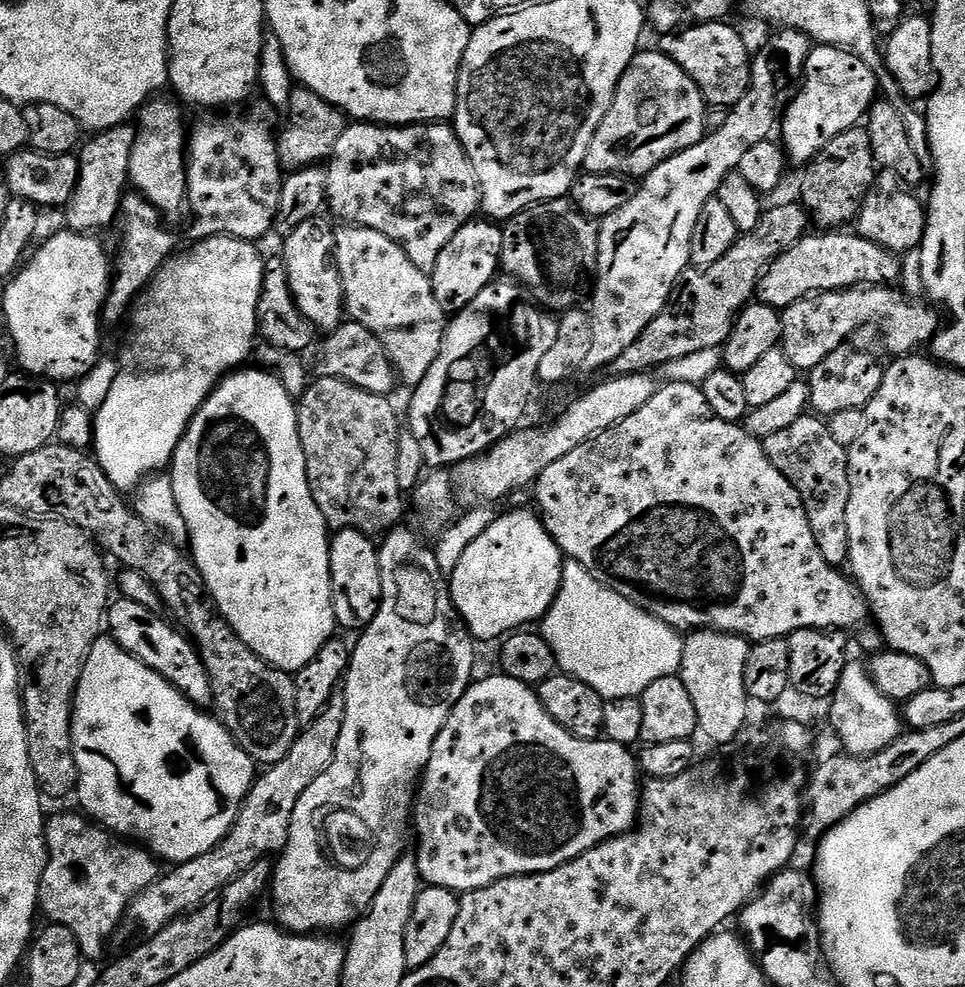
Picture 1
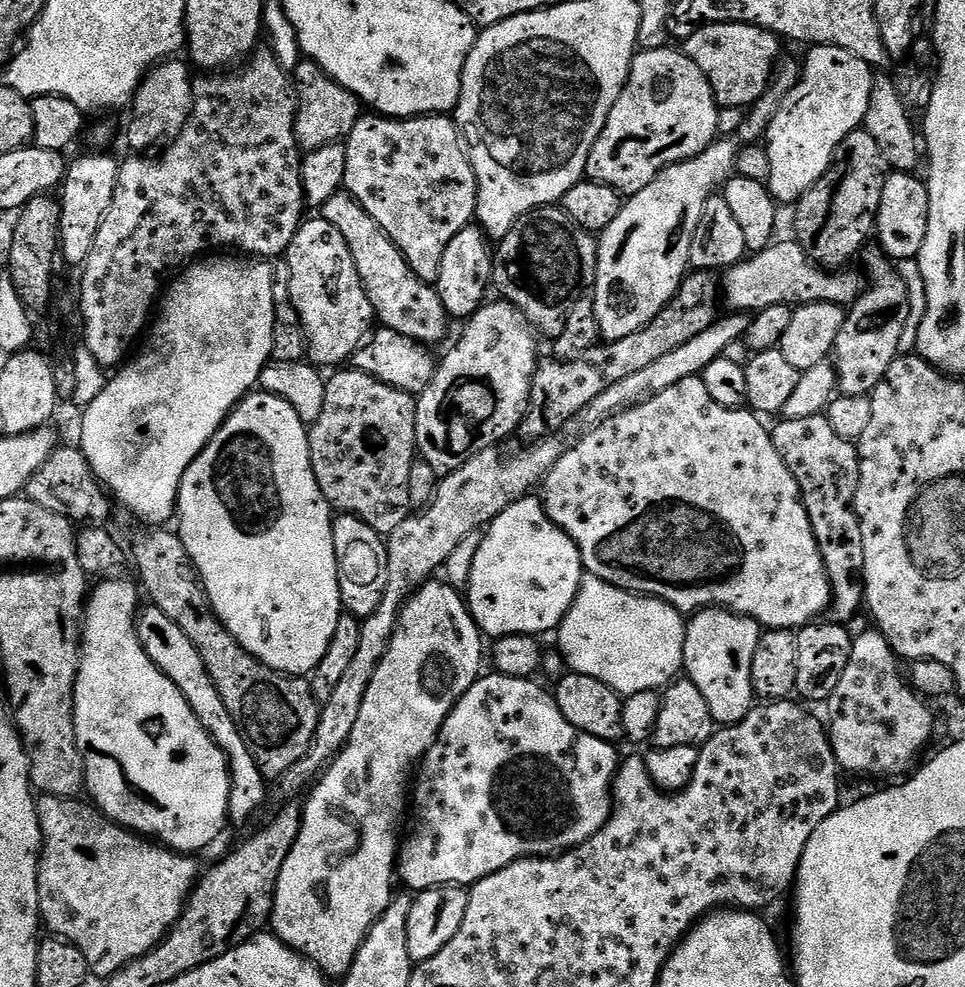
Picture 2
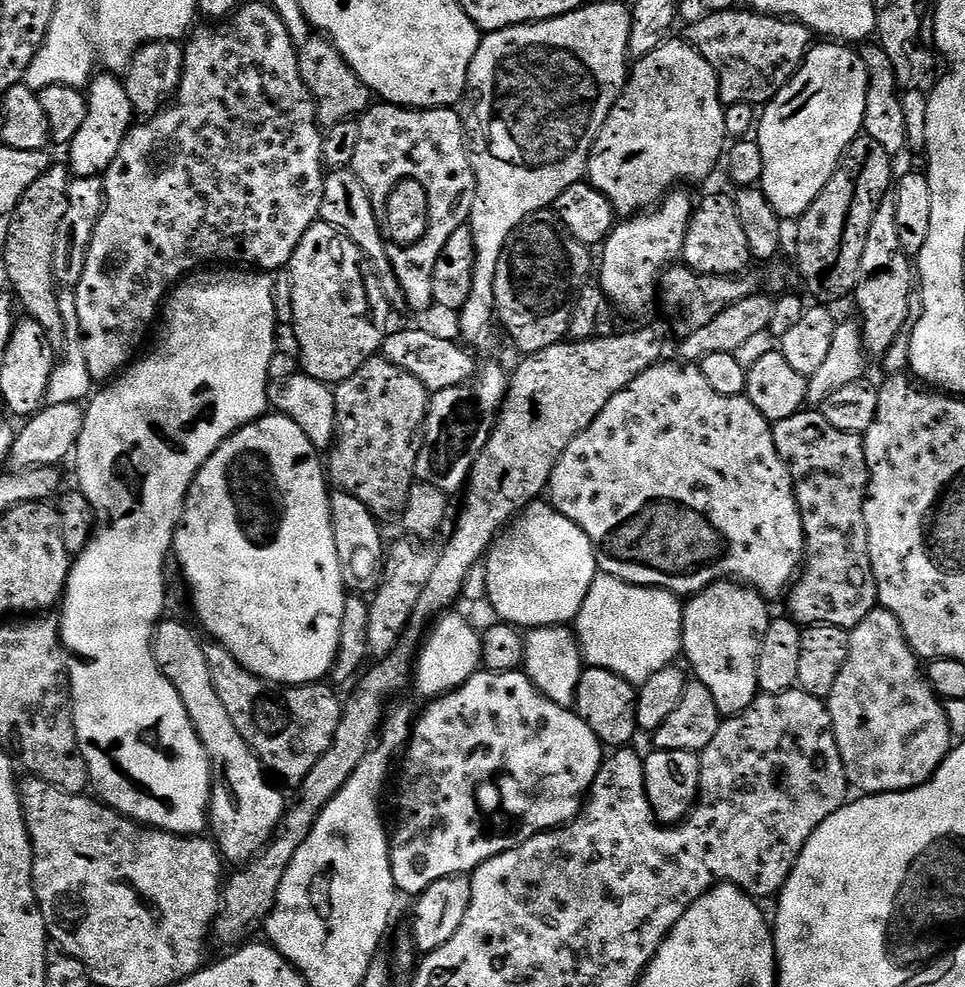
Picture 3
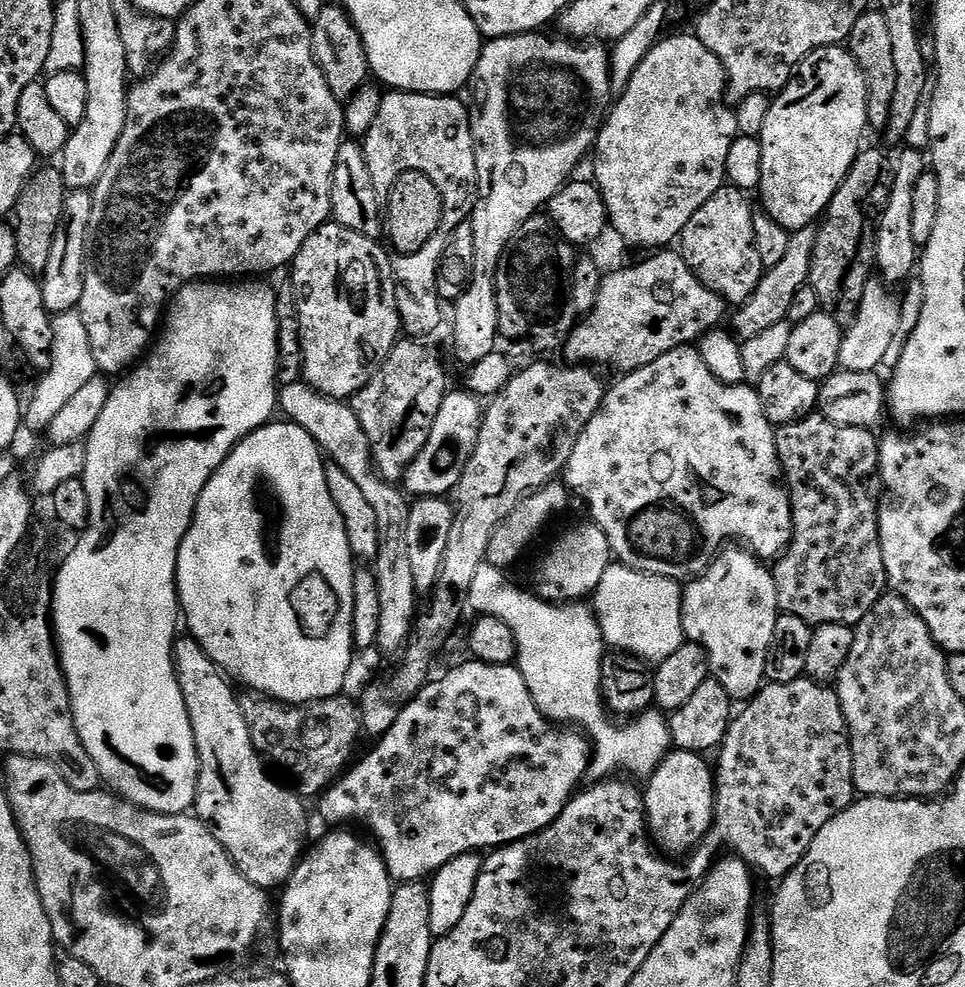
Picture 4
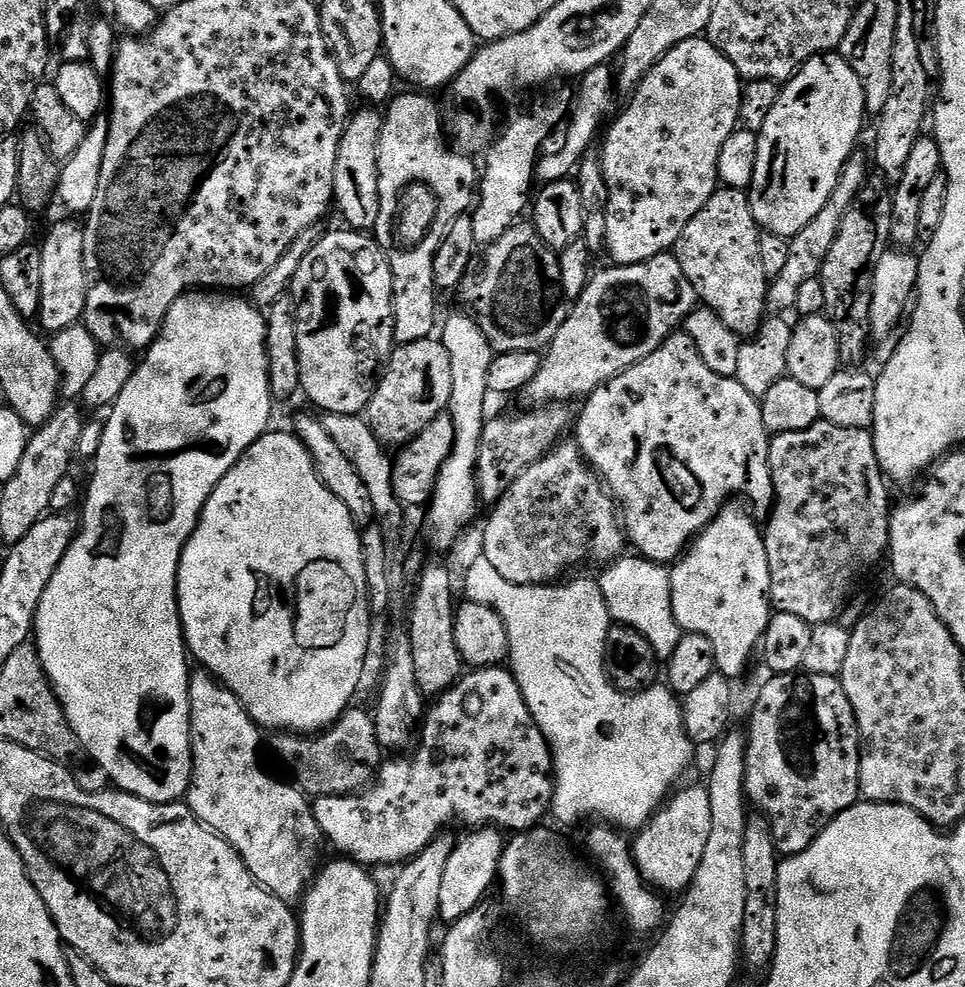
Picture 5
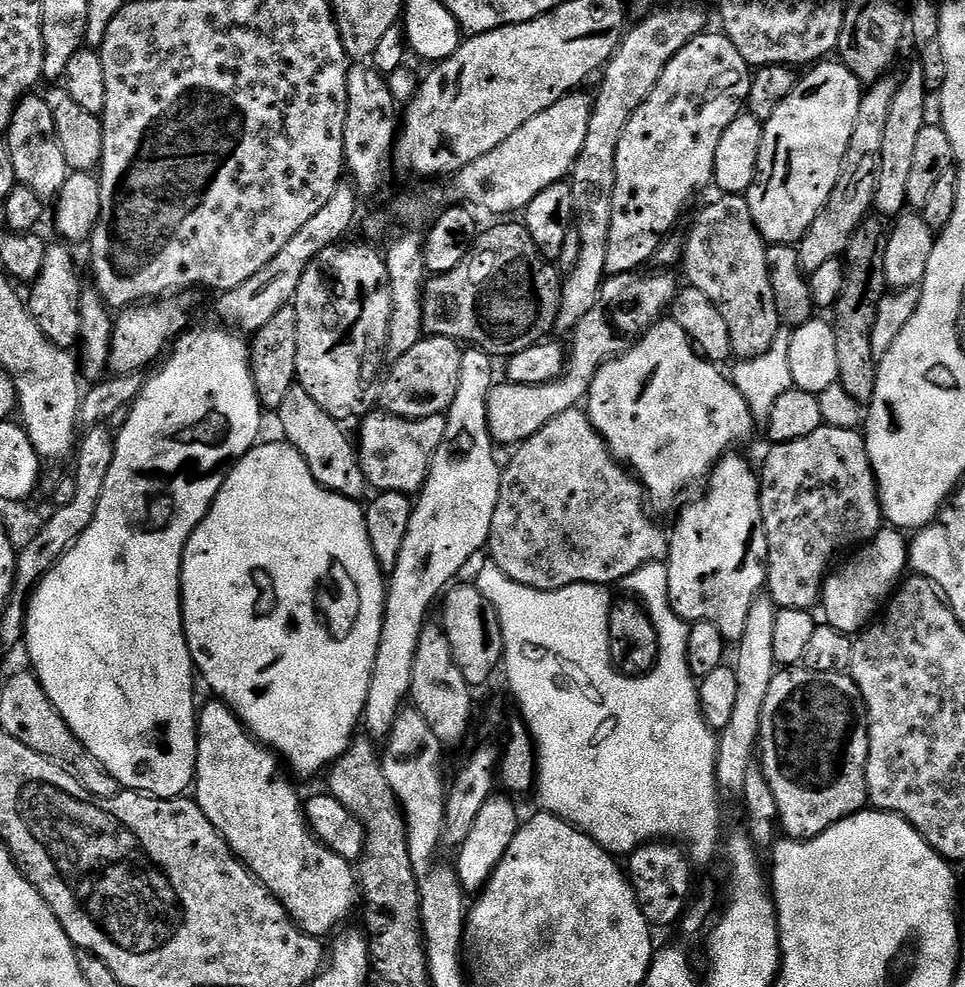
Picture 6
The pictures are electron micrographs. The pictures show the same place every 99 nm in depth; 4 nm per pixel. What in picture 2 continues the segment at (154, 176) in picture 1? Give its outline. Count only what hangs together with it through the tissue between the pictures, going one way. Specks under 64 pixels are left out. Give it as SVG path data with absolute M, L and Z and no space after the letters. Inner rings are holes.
M168 60L157 64L136 89L128 108L130 120L126 128L126 140L131 151L143 152L160 142L167 143L176 139L185 128L193 110L193 77L188 70L189 65L185 61L178 61Z

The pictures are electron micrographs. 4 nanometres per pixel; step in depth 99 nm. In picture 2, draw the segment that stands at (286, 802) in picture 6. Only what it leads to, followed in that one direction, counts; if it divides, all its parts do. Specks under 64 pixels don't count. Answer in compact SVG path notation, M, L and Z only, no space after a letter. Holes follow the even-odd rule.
M151 606L141 607L136 617L136 637L152 659L152 664L178 686L182 698L194 710L194 718L202 722L202 726L210 734L210 738L223 750L228 758L228 772L232 776L230 782L230 798L228 799L229 821L248 820L260 808L264 800L264 784L266 777L254 762L242 734L238 734L238 726L234 726L234 718L230 718L230 710L226 710L226 702L222 702L222 694L218 694L218 686L214 686L214 678L210 678L210 670L206 670L206 662L194 650L190 638L182 634L176 623L170 622L162 610Z

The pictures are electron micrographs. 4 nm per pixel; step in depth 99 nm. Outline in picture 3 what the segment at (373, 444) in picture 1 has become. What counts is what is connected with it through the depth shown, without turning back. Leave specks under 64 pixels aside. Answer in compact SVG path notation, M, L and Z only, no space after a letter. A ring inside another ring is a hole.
M383 355L367 360L353 376L335 385L336 438L326 452L326 475L333 489L358 498L378 518L403 513L416 480L418 454L424 445L430 393L414 374L394 366Z

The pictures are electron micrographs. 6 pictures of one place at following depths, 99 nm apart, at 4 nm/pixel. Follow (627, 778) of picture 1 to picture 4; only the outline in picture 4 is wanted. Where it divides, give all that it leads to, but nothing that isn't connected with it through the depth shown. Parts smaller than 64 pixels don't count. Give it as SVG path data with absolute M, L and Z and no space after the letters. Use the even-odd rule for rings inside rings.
M460 664L452 668L441 680L429 679L424 689L413 700L401 708L394 726L382 737L364 757L361 755L345 771L330 788L319 797L320 816L328 826L356 826L352 824L368 824L372 831L371 839L388 867L388 875L400 884L411 884L431 877L446 862L459 856L479 853L483 850L503 848L505 844L513 844L515 840L525 840L534 836L544 828L548 828L562 814L562 810L581 787L580 779L588 776L590 763L590 744L579 731L568 726L557 726L544 716L534 702L530 690L526 686L526 678L522 678L519 667L512 664Z

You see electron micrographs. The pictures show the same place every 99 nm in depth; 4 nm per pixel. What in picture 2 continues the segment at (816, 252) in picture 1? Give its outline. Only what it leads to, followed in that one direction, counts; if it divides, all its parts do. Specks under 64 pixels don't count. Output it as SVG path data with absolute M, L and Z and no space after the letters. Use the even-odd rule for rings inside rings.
M792 238L779 242L773 242L761 252L749 255L747 258L727 269L722 276L722 300L729 304L729 309L740 314L755 314L764 308L786 304L799 306L801 304L839 304L851 306L858 299L862 291L862 276L859 271L852 270L825 270L819 264L814 264L804 248Z

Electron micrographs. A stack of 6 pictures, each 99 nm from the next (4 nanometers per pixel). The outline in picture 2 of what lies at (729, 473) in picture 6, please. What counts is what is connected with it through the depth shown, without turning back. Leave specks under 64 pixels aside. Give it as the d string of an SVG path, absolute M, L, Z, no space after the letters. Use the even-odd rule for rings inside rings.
M705 608L687 621L684 629L684 666L687 679L702 690L702 698L706 698L706 706L710 706L710 714L717 725L737 724L754 707L752 675L750 666L754 662L754 650L758 650L762 629L751 616L737 616L727 608Z

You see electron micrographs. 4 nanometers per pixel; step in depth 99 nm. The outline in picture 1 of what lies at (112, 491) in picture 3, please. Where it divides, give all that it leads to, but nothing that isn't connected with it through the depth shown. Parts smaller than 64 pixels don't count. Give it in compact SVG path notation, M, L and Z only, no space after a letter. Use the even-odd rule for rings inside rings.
M207 236L204 240L196 240L193 245L189 252L182 253L183 251L181 251L179 254L173 255L172 259L156 273L151 284L144 289L139 297L134 308L136 321L132 324L132 333L129 334L128 341L125 342L120 356L118 355L119 372L114 380L113 390L108 394L108 398L102 403L102 406L95 409L94 412L94 459L100 463L100 469L104 471L106 478L110 478L112 485L119 488L121 493L124 494L139 489L141 484L149 478L163 473L171 465L176 447L180 445L180 440L186 434L190 422L196 417L197 410L206 403L216 385L225 376L249 363L258 343L258 302L262 294L262 282L264 281L264 269L266 267L265 257L260 257L260 252L256 249L259 247L253 241L239 240L233 236ZM111 638L95 640L88 652L80 681L76 683L76 701L72 704L72 745L80 775L78 797L80 796L81 806L79 807L100 827L107 828L109 832L147 848L161 861L172 860L168 862L173 865L185 864L190 858L198 858L210 849L216 848L218 842L226 838L230 826L234 826L246 794L252 789L252 781L258 775L258 768L219 719L212 714L207 716L208 714L207 711L190 703L173 684L163 680L153 668L148 668L136 656L131 656L126 650L122 650L115 640Z

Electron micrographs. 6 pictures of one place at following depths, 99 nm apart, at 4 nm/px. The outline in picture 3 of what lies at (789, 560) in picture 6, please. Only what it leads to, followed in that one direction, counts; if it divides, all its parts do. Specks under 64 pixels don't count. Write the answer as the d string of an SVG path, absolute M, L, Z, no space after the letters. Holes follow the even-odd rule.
M820 410L782 418L782 422L772 424L772 437L792 475L804 527L804 563L787 593L787 615L801 626L829 624L854 629L878 607L864 513L868 466L863 439L857 433L830 426Z

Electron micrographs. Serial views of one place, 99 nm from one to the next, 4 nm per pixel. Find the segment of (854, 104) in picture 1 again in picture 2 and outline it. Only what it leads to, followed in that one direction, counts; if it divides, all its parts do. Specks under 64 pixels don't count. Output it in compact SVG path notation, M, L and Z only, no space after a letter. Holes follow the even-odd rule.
M815 45L807 52L809 54L806 62L803 61L802 64L800 83L795 84L790 94L780 101L780 108L768 123L766 133L766 141L768 140L766 151L770 162L770 174L766 183L769 192L772 193L772 199L781 205L788 203L791 205L801 200L816 185L818 178L826 174L842 138L846 138L863 125L866 118L866 106L870 106L874 79L874 70L870 64L858 58L857 55L842 50L841 47Z

